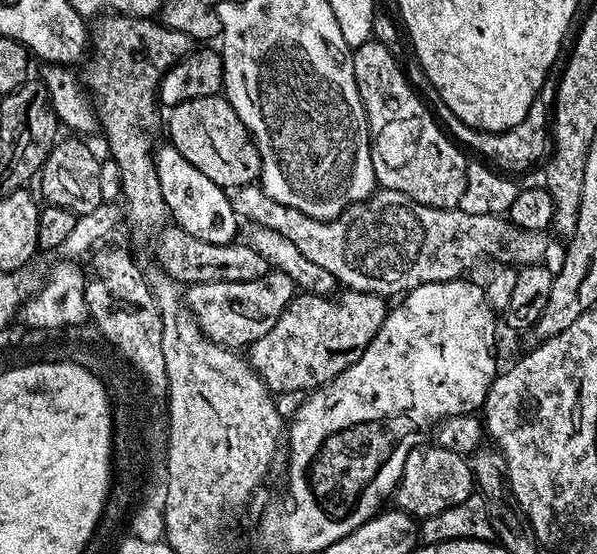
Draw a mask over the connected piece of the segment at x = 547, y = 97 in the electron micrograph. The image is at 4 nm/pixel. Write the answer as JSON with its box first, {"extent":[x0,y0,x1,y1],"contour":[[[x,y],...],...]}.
{"extent":[435,20,580,175],"contour":[[[573,20],[570,24],[570,28],[566,28],[566,36],[562,40],[562,50],[558,52],[558,56],[554,56],[554,64],[550,64],[549,77],[542,84],[542,88],[538,92],[534,104],[530,104],[530,112],[526,112],[526,120],[522,120],[522,124],[514,124],[514,128],[503,130],[502,132],[479,130],[470,124],[466,124],[462,120],[458,120],[458,116],[454,116],[454,112],[450,112],[450,108],[446,108],[446,104],[442,101],[435,103],[435,117],[442,123],[443,129],[447,131],[465,151],[471,152],[471,150],[473,150],[473,152],[476,153],[473,155],[479,156],[483,161],[491,164],[493,167],[499,168],[504,172],[511,172],[513,175],[530,169],[536,161],[539,163],[541,159],[545,157],[546,151],[549,149],[550,107],[553,105],[556,97],[557,80],[564,75],[564,69],[570,60],[570,56],[572,55],[571,51],[579,35],[580,22]]]}

